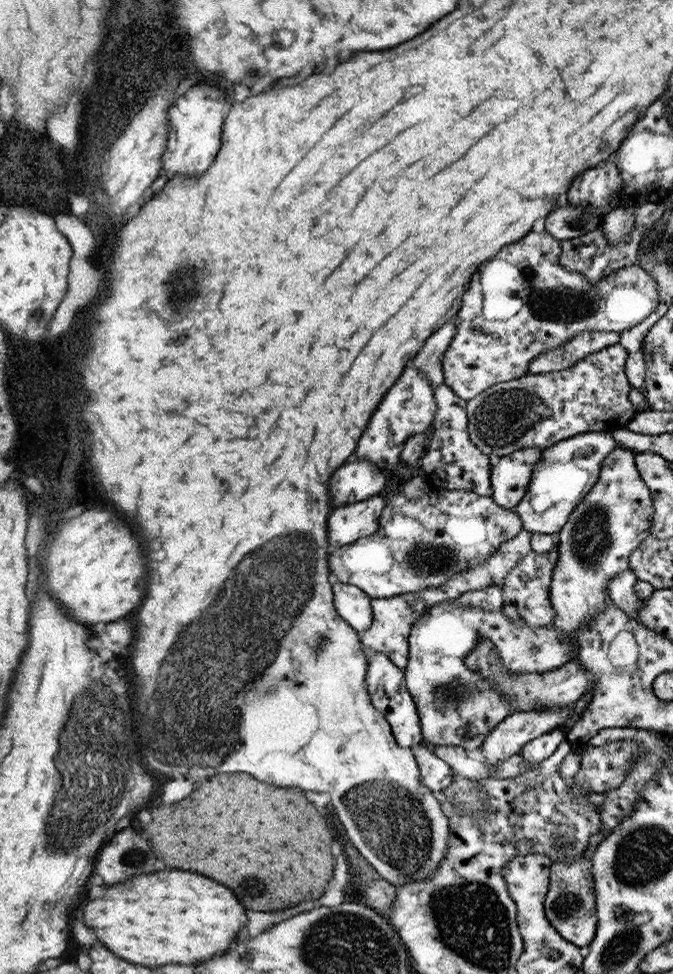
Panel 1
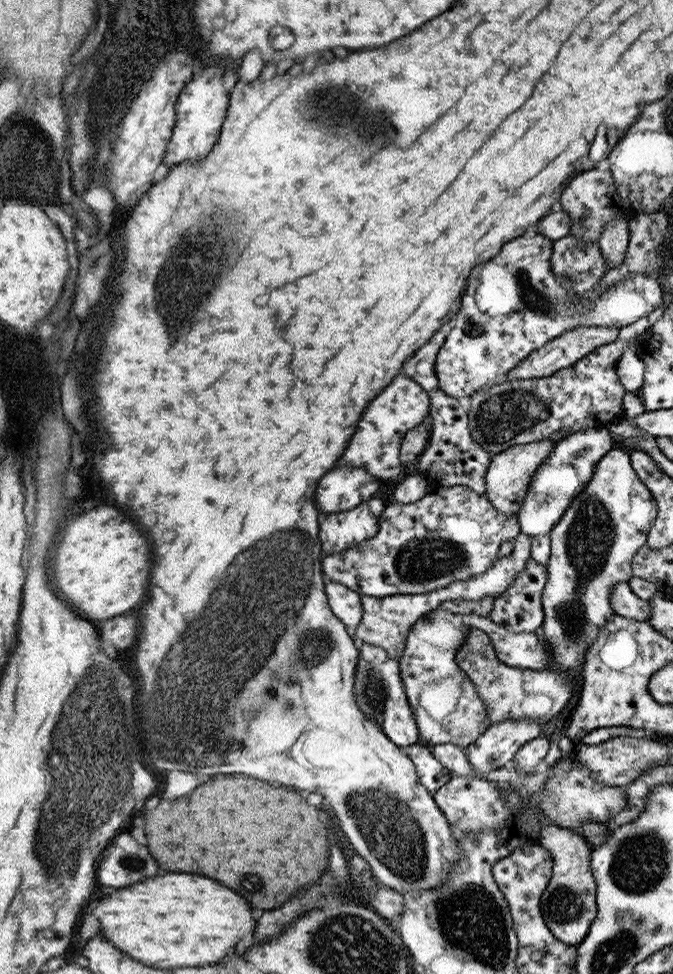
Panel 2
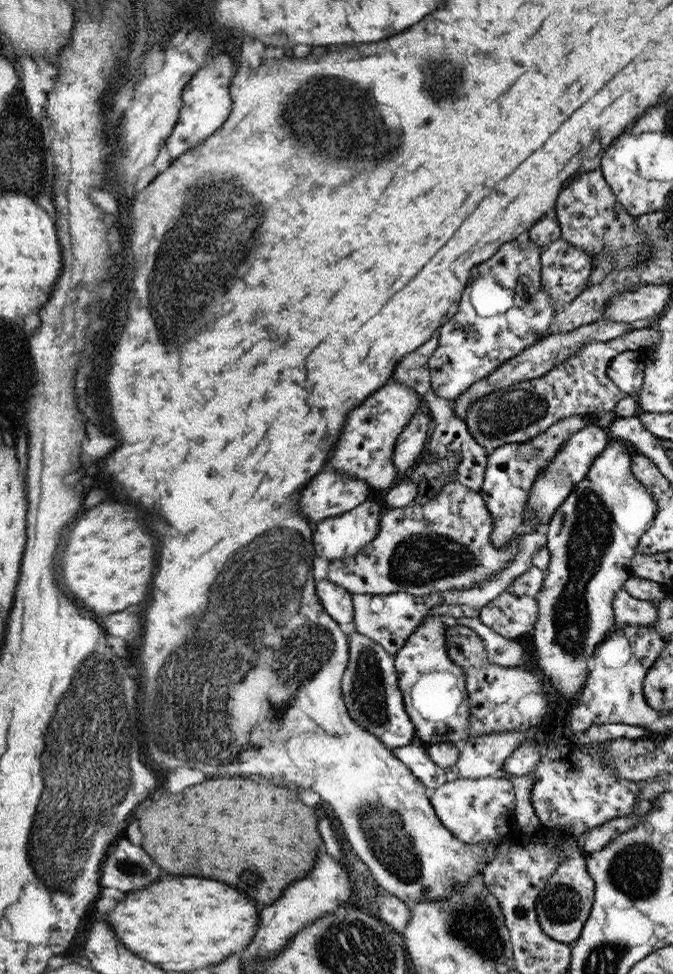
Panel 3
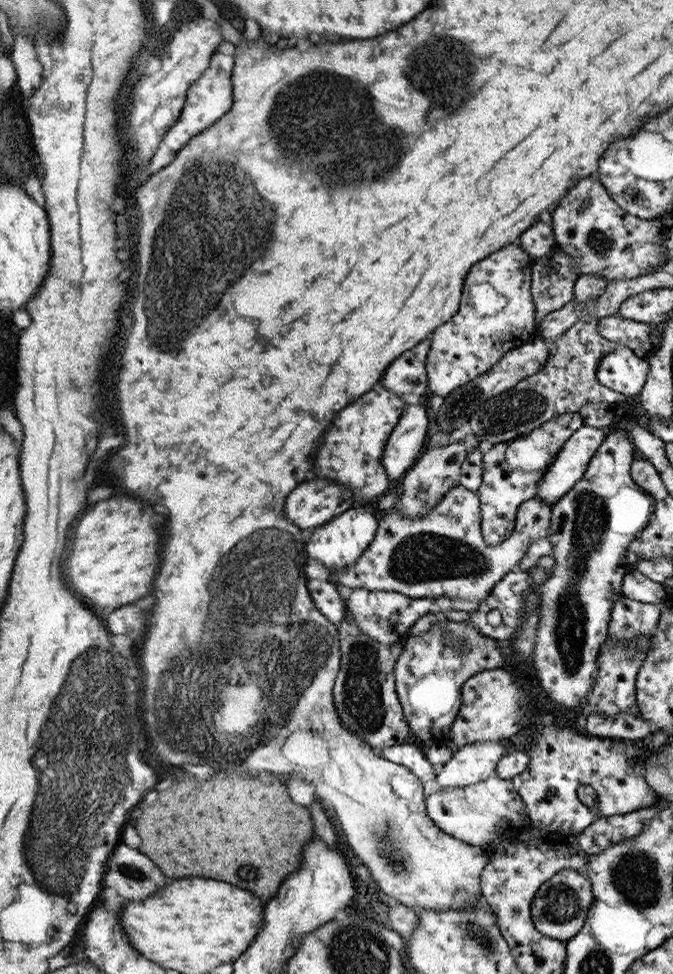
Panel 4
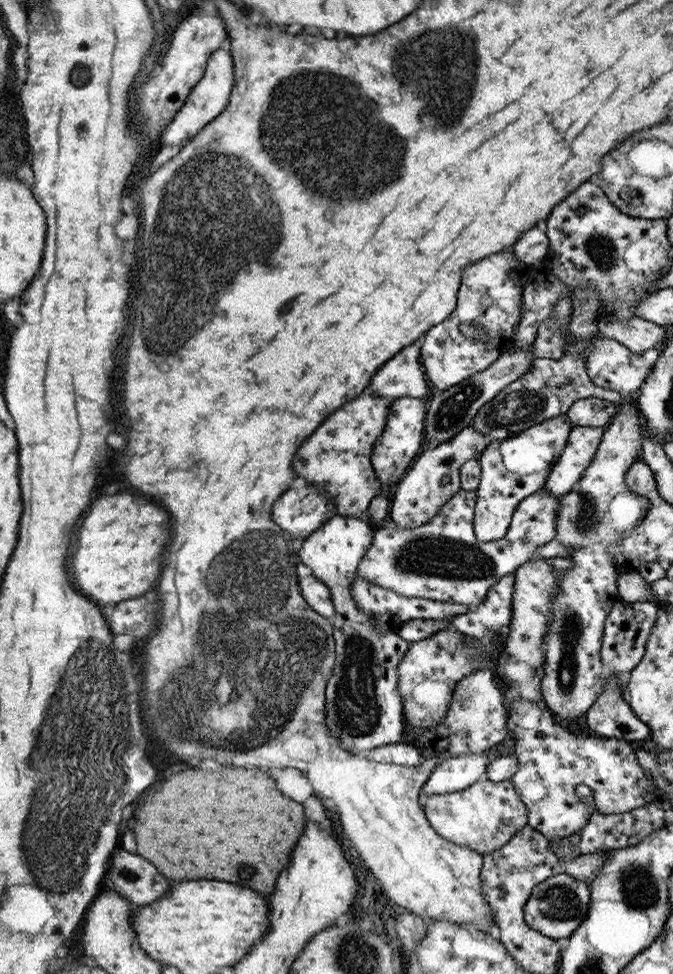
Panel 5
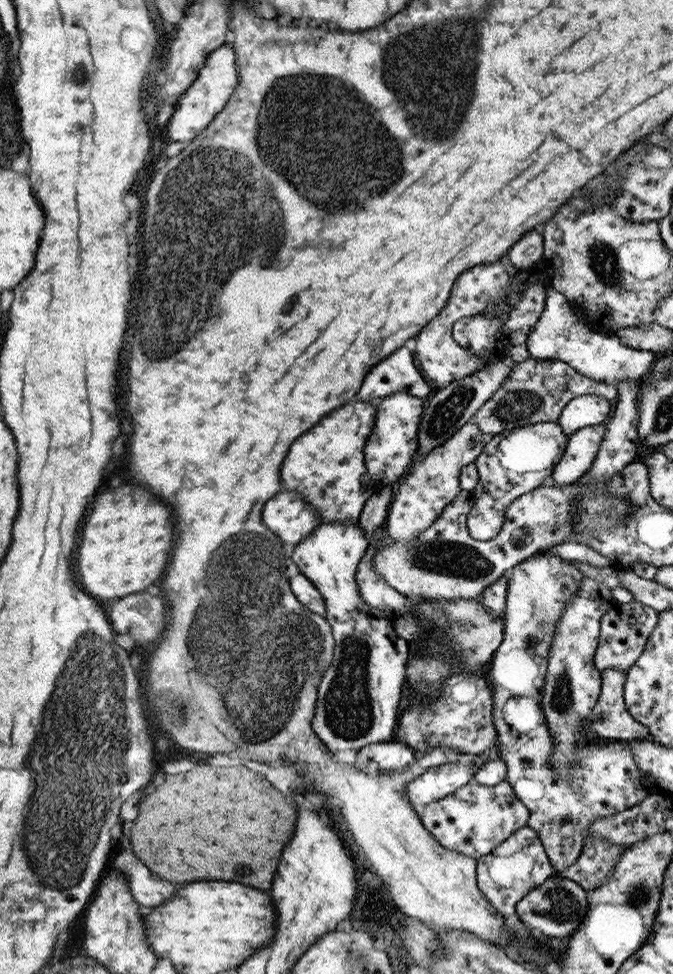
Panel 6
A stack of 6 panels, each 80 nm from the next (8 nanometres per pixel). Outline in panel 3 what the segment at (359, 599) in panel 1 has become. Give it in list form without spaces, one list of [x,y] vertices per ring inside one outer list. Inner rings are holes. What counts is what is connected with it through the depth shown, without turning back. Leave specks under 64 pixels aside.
[[[328,579],[318,580],[317,590],[325,610],[336,619],[341,630],[346,635],[354,634],[356,626],[353,621],[352,593]]]

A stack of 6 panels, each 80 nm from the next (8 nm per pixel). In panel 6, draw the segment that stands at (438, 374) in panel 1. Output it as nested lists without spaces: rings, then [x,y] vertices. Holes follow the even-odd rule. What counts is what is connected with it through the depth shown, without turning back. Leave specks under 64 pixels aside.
[[[402,347],[386,358],[386,362],[378,362],[376,370],[366,378],[366,386],[358,392],[358,401],[377,401],[395,392],[405,392],[418,398],[428,396],[430,386],[416,367],[416,355],[407,347]]]

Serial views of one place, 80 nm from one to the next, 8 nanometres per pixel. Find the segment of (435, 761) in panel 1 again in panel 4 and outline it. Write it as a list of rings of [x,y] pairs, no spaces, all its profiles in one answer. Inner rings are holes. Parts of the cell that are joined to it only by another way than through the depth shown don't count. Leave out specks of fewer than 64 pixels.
[[[404,743],[381,749],[379,754],[390,762],[407,766],[424,783],[426,794],[429,795],[439,789],[435,779],[438,768],[426,758],[426,751],[423,749]]]

